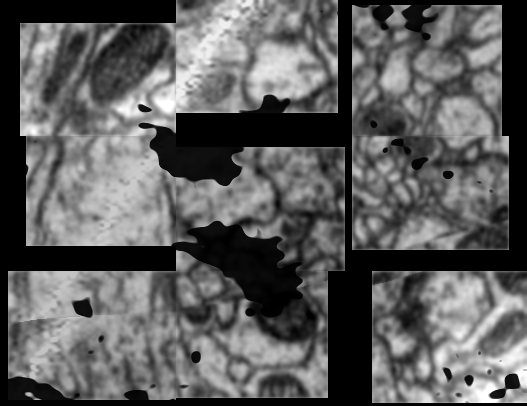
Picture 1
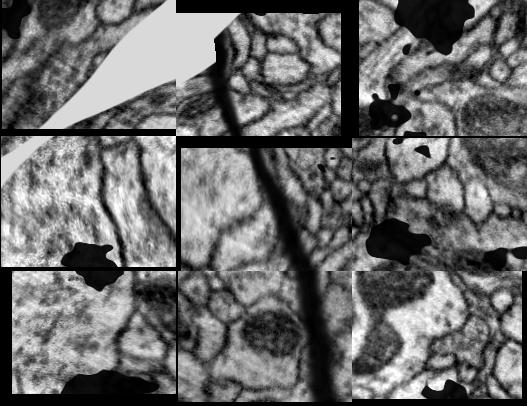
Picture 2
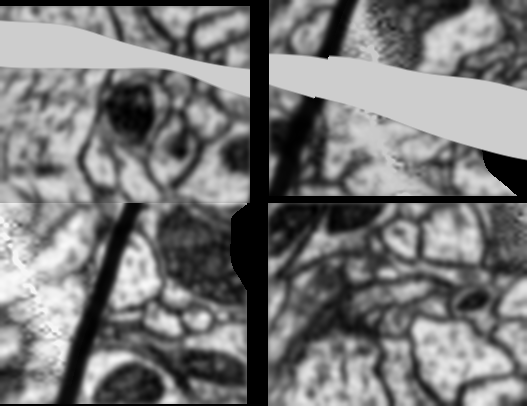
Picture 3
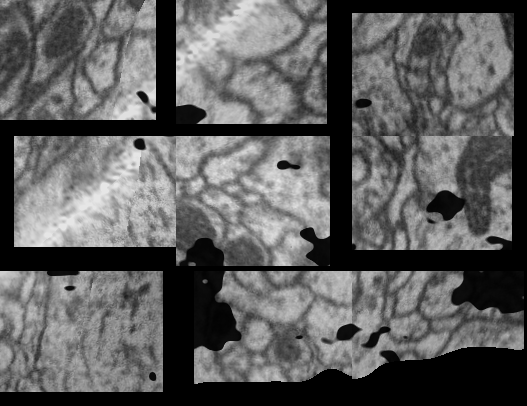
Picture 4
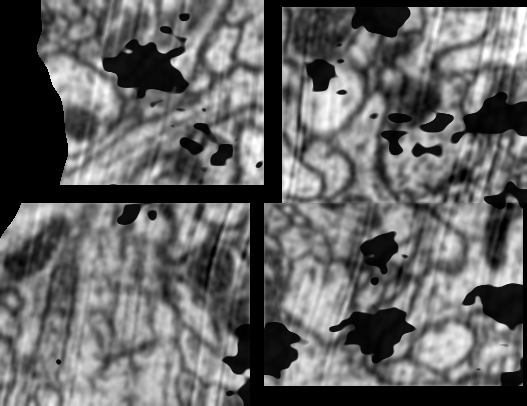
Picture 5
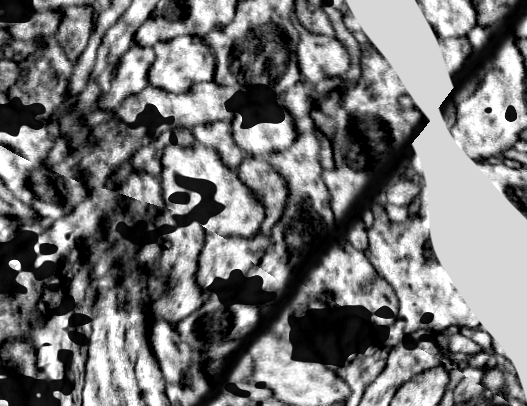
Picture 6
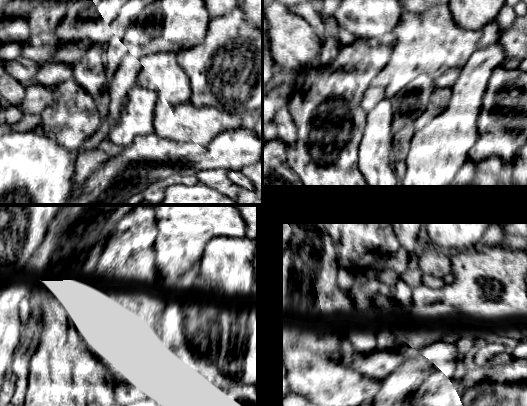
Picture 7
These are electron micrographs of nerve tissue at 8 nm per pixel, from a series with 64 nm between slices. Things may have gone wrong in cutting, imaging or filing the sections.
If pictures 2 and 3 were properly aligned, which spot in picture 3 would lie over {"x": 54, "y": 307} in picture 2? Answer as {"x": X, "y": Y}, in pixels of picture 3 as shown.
{"x": 24, "y": 125}

